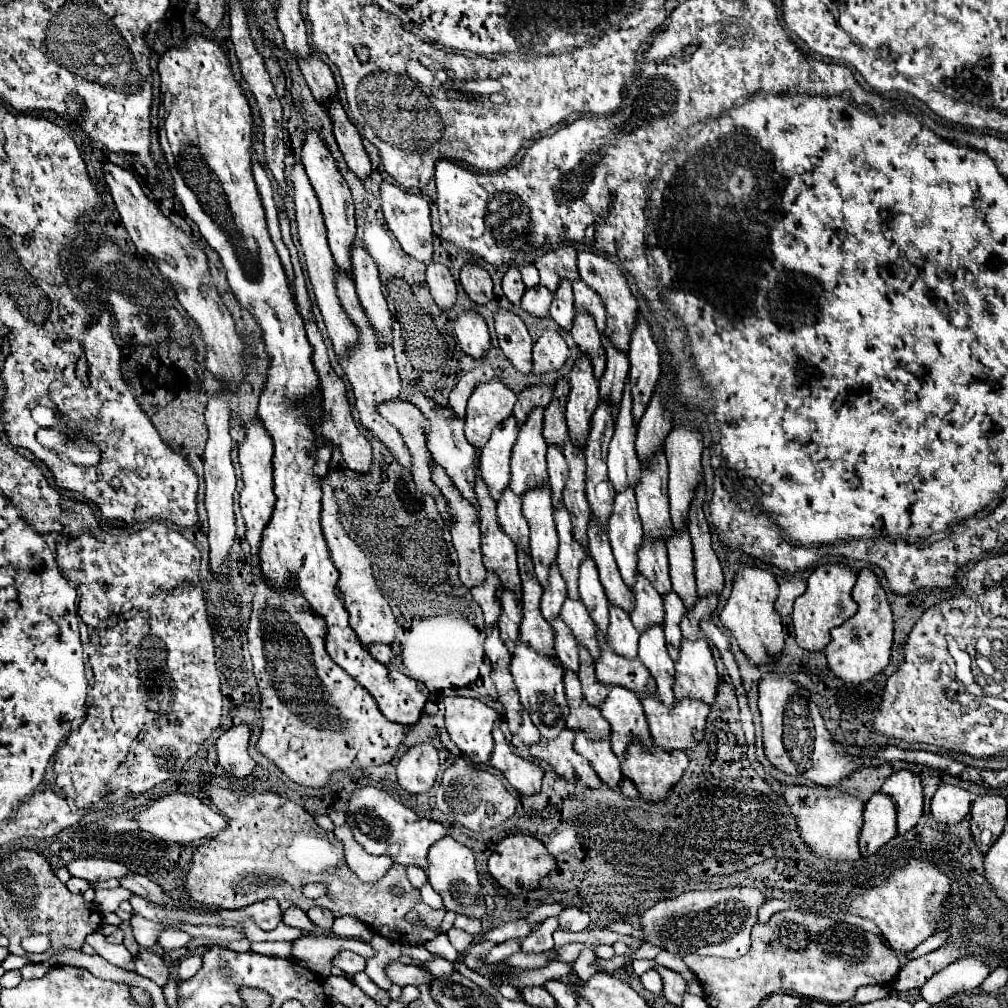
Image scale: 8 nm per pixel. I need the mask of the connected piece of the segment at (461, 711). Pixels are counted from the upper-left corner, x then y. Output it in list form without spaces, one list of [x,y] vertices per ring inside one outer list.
[[[445,697],[445,707],[445,725],[451,741],[473,763],[487,763],[493,753],[491,731],[499,719],[497,711],[471,697]]]

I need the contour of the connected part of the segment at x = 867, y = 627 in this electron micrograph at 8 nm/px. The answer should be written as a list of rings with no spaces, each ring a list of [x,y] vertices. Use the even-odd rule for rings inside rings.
[[[869,569],[859,573],[853,587],[853,601],[859,605],[857,615],[831,631],[831,643],[827,645],[825,655],[835,677],[851,685],[863,685],[889,665],[893,645],[893,613],[879,579]]]

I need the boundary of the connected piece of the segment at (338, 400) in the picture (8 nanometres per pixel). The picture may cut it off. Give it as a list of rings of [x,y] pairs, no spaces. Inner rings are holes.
[[[279,209],[279,225],[281,225],[281,237],[291,253],[291,263],[293,263],[293,271],[295,271],[295,281],[293,281],[293,289],[295,289],[295,299],[297,299],[297,305],[299,305],[299,313],[305,321],[305,331],[307,331],[307,339],[309,343],[313,345],[313,365],[315,365],[315,371],[319,373],[319,379],[321,379],[321,393],[323,393],[323,405],[325,405],[325,421],[321,425],[323,429],[323,435],[327,439],[331,439],[339,449],[341,449],[341,455],[347,463],[349,469],[357,471],[357,473],[365,473],[369,467],[371,467],[371,443],[359,433],[353,417],[351,417],[351,407],[349,407],[349,401],[347,401],[347,391],[345,391],[345,383],[335,375],[335,371],[331,369],[329,365],[329,357],[327,357],[327,349],[325,349],[325,343],[323,343],[323,337],[317,329],[317,323],[315,323],[315,317],[313,317],[313,311],[311,311],[311,301],[309,301],[309,295],[307,295],[307,289],[305,289],[305,279],[303,279],[303,271],[301,271],[301,265],[299,265],[299,259],[297,259],[297,249],[291,241],[291,233],[289,233],[289,219],[285,215],[285,211]]]

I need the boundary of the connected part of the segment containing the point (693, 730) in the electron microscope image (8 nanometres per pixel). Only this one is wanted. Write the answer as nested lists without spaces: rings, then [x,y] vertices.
[[[645,695],[641,699],[647,721],[649,721],[649,731],[653,737],[653,743],[661,749],[685,749],[685,751],[693,751],[697,747],[697,743],[703,739],[703,731],[705,731],[705,721],[709,715],[709,705],[705,705],[703,701],[691,701],[691,699],[683,699],[677,701],[675,707],[665,707],[661,705],[661,701],[657,701],[657,697],[653,695]]]

